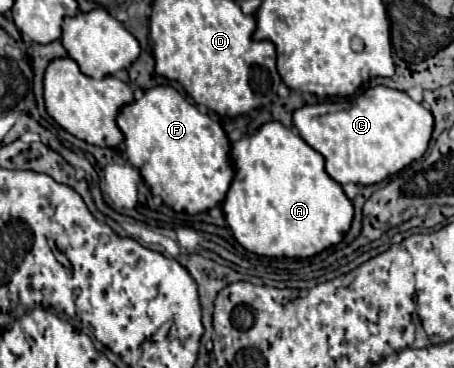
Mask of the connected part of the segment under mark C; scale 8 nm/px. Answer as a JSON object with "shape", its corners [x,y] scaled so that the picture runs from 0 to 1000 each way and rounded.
{"shape":[[[835,231],[773,274],[672,285],[645,307],[645,340],[716,427],[716,459],[742,497],[826,503],[936,421],[954,361],[954,313],[896,253]]]}

